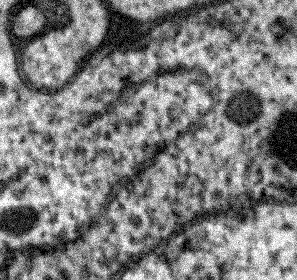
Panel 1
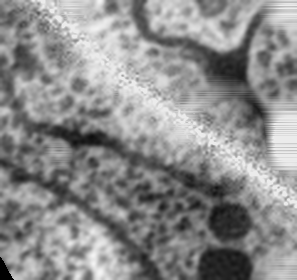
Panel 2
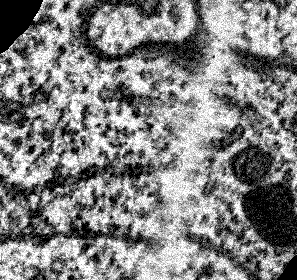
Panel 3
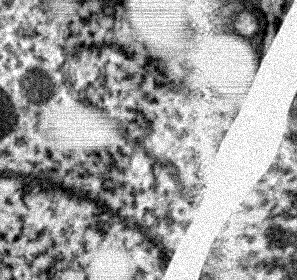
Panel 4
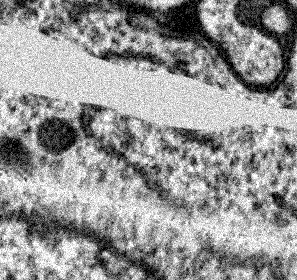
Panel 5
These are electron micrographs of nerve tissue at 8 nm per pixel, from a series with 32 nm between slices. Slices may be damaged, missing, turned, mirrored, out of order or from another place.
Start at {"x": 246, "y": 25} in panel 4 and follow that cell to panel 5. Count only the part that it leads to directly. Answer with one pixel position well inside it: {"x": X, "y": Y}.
{"x": 275, "y": 19}

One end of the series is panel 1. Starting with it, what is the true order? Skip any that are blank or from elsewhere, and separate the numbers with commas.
1, 5, 4, 2, 3

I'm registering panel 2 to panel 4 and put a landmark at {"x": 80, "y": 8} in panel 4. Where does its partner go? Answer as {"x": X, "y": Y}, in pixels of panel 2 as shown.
{"x": 262, "y": 137}

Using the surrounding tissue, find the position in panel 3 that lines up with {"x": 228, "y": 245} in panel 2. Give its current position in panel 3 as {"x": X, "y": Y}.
{"x": 259, "y": 184}

